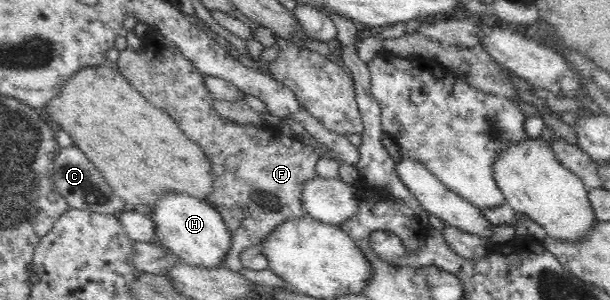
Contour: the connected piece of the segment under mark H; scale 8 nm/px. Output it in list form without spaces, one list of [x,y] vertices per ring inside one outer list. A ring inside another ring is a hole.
[[[169,192],[169,194],[163,194],[152,206],[150,217],[155,223],[155,238],[160,241],[162,246],[171,249],[182,261],[201,268],[222,267],[222,260],[227,254],[227,250],[231,248],[232,233],[227,230],[220,211],[207,201],[187,194]]]

